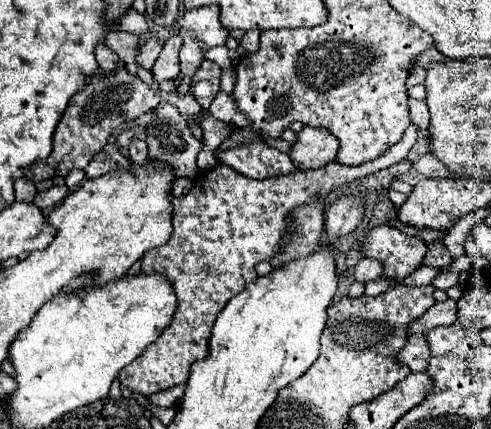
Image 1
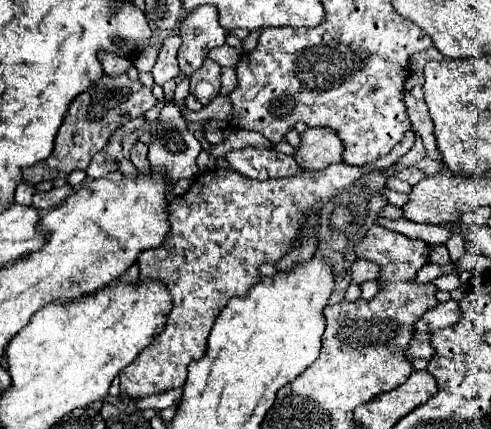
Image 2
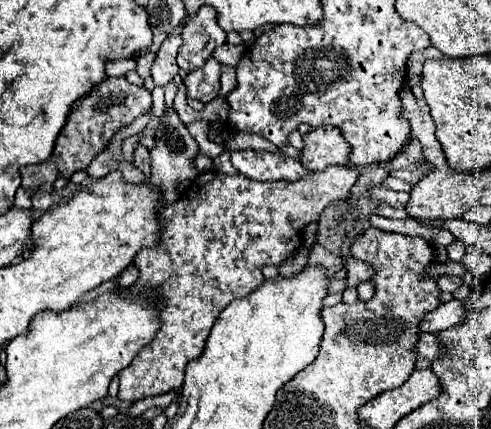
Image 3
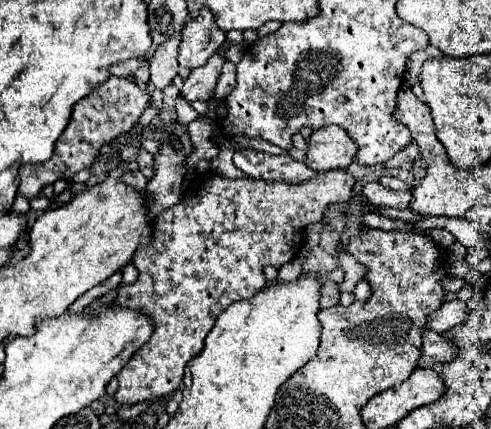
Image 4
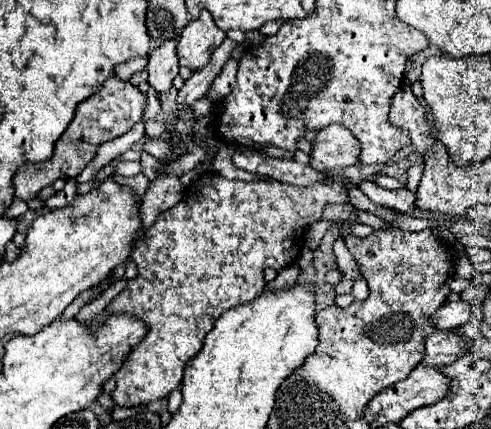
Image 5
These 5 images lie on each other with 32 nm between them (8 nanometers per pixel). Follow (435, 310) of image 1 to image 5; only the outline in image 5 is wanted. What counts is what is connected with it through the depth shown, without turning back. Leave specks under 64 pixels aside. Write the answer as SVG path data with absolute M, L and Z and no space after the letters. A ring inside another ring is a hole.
M444 302L440 310L432 316L432 326L436 330L452 330L460 324L466 324L472 314L472 308L468 302Z

